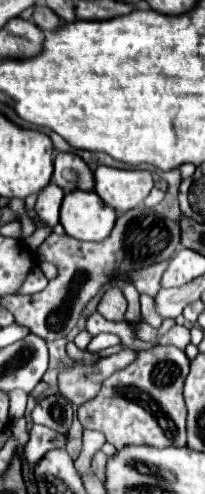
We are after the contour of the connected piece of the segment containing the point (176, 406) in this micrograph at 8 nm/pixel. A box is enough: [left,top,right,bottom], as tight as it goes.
[78,346,188,450]

